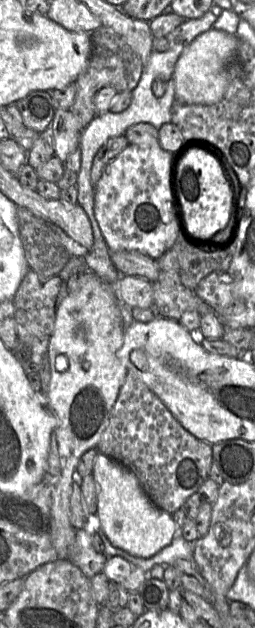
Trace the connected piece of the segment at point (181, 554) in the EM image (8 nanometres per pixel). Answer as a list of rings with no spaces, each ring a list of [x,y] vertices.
[[[96,513],[96,515],[91,516],[88,519],[88,522],[91,523],[92,530],[99,532],[105,545],[104,554],[108,557],[121,556],[147,573],[149,573],[152,567],[156,564],[173,565],[178,559],[193,561],[194,542],[186,540],[183,536],[174,537],[169,545],[161,549],[158,553],[150,558],[142,558],[132,555],[111,543],[109,538],[97,523],[97,517],[98,516]]]

